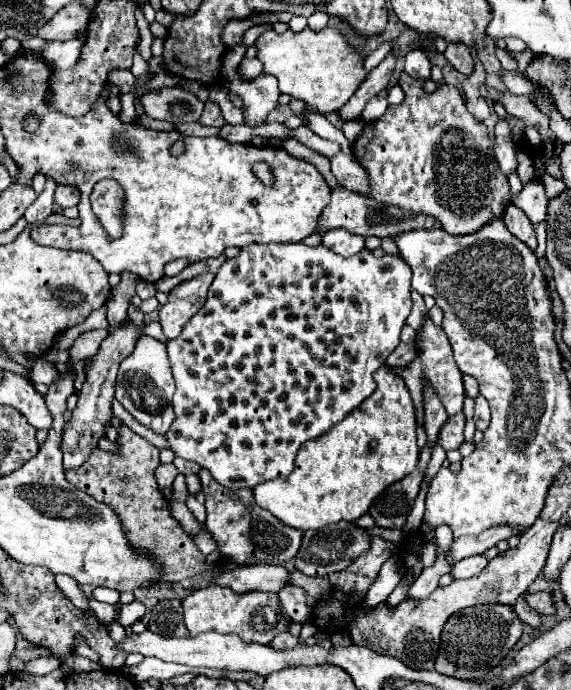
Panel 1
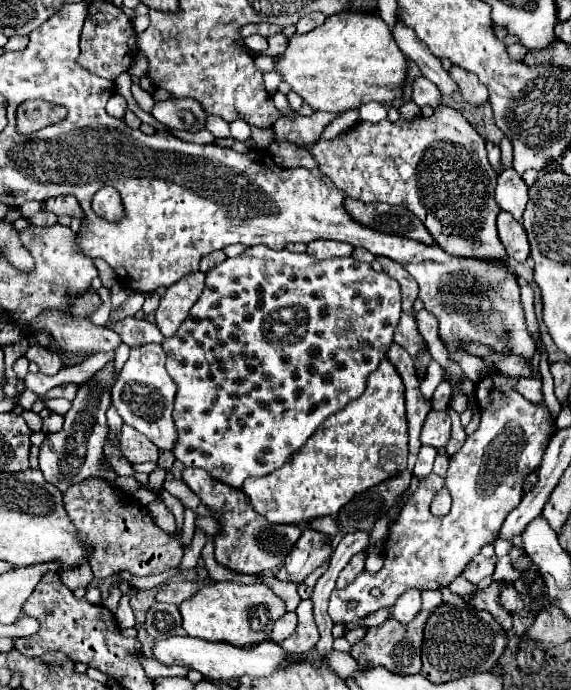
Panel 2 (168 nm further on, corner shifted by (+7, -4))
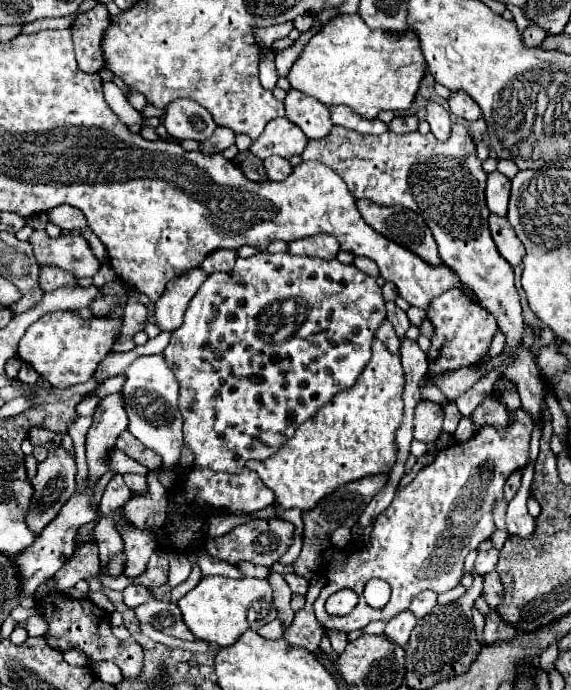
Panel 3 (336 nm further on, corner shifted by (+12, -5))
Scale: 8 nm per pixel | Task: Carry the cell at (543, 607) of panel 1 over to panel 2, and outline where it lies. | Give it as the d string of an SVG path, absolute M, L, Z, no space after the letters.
M507 586L507 588L501 592L499 600L501 600L503 608L505 608L505 610L509 610L511 614L521 612L521 610L523 610L523 606L525 606L525 604L523 604L523 598L519 596L519 592L517 592L515 588L511 588L511 586Z

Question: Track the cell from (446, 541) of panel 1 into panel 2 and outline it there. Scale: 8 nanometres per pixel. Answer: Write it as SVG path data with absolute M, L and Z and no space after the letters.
M457 576L451 584L449 584L449 590L455 592L455 594L463 594L463 596L469 596L471 592L475 592L475 586L471 582L467 582L463 576Z

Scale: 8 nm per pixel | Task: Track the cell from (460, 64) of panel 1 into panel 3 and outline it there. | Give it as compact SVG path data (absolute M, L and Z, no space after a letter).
M456 91L456 93L452 93L452 97L450 97L450 113L454 115L454 117L458 117L458 119L464 119L464 121L478 121L480 117L482 117L482 111L480 111L480 107L474 103L474 99L470 97L470 95L466 95L466 93L460 93L460 91Z

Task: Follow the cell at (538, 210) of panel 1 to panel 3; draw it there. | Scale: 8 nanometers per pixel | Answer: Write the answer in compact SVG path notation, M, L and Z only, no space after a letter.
M494 171L488 173L488 181L486 181L486 203L488 209L496 215L506 215L508 209L508 197L510 197L510 179L504 177L502 173Z

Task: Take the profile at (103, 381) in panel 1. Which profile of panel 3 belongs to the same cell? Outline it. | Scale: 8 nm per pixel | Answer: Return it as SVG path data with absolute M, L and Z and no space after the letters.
M54 449L38 465L38 473L32 481L32 511L28 511L28 523L32 531L40 533L62 509L62 505L74 495L74 457L64 449Z

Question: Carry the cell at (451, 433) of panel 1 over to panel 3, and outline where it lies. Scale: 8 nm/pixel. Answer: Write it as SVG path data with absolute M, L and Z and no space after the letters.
M420 401L414 415L414 439L422 443L434 443L442 433L444 411L432 401Z

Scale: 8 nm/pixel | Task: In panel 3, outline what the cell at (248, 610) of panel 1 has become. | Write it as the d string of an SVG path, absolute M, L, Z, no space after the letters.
M220 575L202 577L200 583L178 601L178 607L182 611L184 623L196 639L218 643L220 647L236 643L246 629L258 631L276 619L272 587L266 579L228 579Z

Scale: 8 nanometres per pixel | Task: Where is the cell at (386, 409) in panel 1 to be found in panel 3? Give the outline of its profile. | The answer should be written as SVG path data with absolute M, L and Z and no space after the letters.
M374 339L372 343L372 359L356 379L356 383L332 397L324 407L320 407L320 413L316 413L312 419L302 423L294 437L288 439L272 457L264 461L254 461L250 459L246 463L248 469L256 471L264 485L274 491L276 503L290 509L298 507L302 511L312 509L322 497L332 493L336 487L362 479L364 475L376 475L376 473L388 473L390 467L396 461L396 431L402 421L402 385L404 385L404 375L402 375L402 365L400 357L390 353L388 347Z

